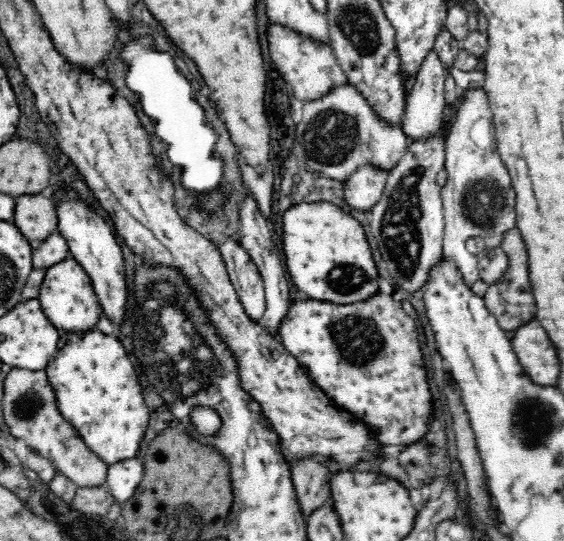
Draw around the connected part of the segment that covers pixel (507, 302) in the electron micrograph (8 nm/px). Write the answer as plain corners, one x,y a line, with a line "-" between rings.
517,227
509,229
505,233
500,247
508,254
509,266
503,279
489,286
483,300
490,313
496,318
500,328
504,331
512,331
534,319
536,303
532,295
532,284
528,277
528,252
521,231

